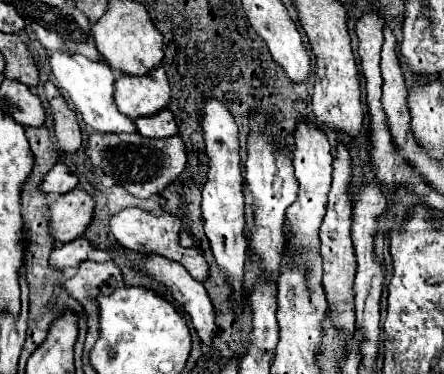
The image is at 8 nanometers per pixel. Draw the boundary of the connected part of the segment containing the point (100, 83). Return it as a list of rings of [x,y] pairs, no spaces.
[[[53,51],[49,55],[51,73],[55,77],[55,87],[61,89],[61,93],[69,99],[73,109],[83,117],[83,121],[97,129],[99,133],[133,133],[135,125],[131,119],[127,119],[113,103],[113,83],[115,75],[103,61],[91,61],[85,55],[79,53],[65,53],[65,51]]]

